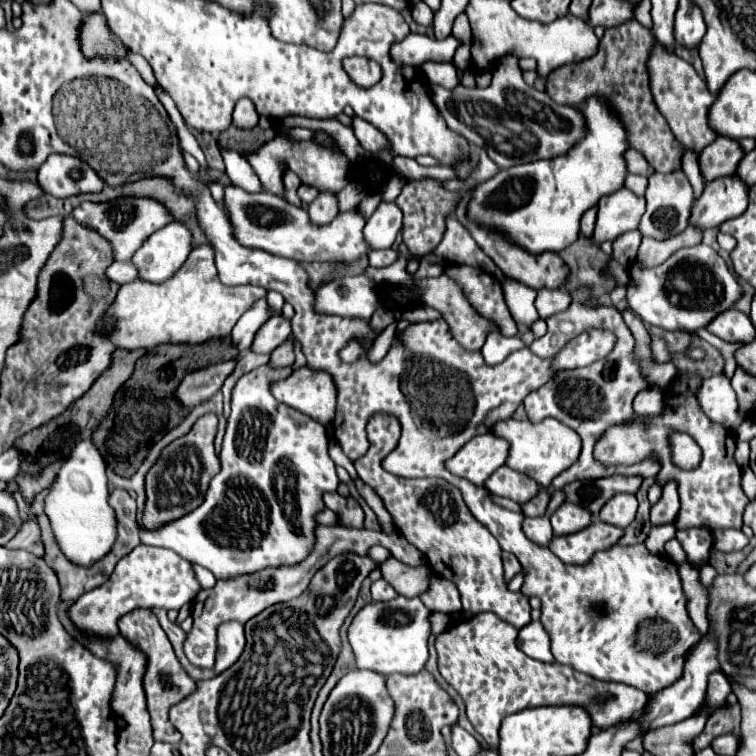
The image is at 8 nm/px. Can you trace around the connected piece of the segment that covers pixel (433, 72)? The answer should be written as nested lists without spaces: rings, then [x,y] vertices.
[[[425,63],[421,71],[433,85],[441,85],[445,89],[453,89],[459,85],[457,69],[453,63]]]

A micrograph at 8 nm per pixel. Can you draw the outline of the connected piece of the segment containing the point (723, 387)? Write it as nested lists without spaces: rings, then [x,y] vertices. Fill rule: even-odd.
[[[725,371],[703,381],[701,389],[697,391],[697,401],[711,421],[721,423],[727,429],[735,431],[743,423],[737,407],[737,395]]]

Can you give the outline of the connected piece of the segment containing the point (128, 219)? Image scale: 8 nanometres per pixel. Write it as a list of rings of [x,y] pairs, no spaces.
[[[115,199],[113,203],[81,203],[73,209],[73,219],[77,219],[77,223],[85,227],[97,229],[101,237],[109,239],[115,261],[131,259],[131,255],[151,233],[171,223],[171,215],[165,211],[165,207],[151,199]]]

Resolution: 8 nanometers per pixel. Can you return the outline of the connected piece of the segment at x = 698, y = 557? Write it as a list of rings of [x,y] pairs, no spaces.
[[[683,529],[677,531],[677,539],[687,555],[687,561],[695,567],[705,565],[709,561],[709,549],[713,545],[711,531],[707,529]]]

